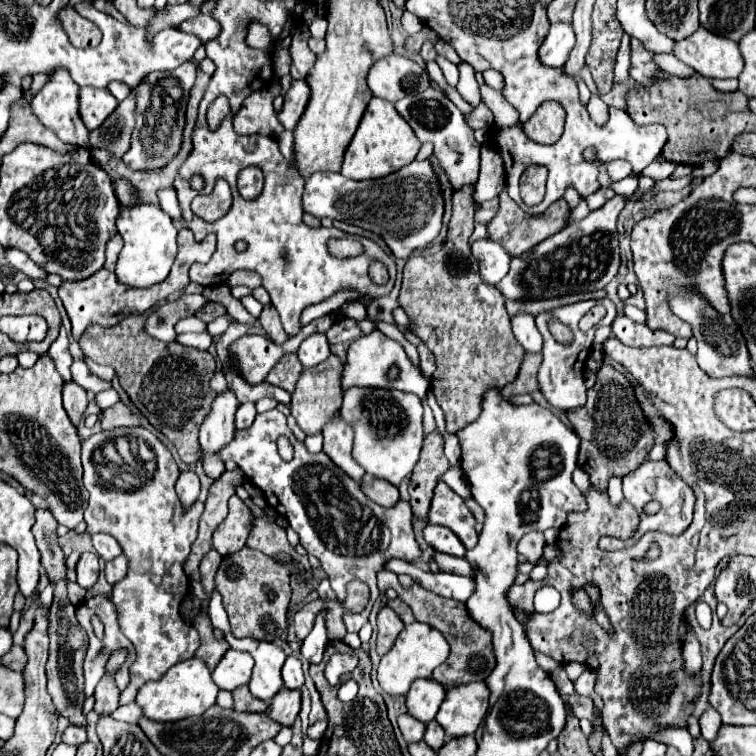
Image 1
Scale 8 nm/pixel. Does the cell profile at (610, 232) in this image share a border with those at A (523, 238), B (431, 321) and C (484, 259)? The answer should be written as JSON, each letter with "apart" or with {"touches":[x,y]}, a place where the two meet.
{"A":{"touches":[541,241]},"B":{"touches":[499,291]},"C":{"touches":[507,271]}}

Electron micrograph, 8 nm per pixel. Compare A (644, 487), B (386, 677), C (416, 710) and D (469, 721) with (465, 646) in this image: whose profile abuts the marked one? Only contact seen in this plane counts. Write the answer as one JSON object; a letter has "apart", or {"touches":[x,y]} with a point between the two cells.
{"A":"apart","B":{"touches":[444,639]},"C":{"touches":[438,682]},"D":{"touches":[465,683]}}

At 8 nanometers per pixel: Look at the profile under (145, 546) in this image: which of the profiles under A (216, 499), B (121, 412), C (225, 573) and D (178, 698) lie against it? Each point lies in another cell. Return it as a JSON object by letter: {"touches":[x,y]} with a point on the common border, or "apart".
{"A":{"touches":[192,544]},"B":{"touches":[121,427]},"C":"apart","D":{"touches":[163,675]}}

